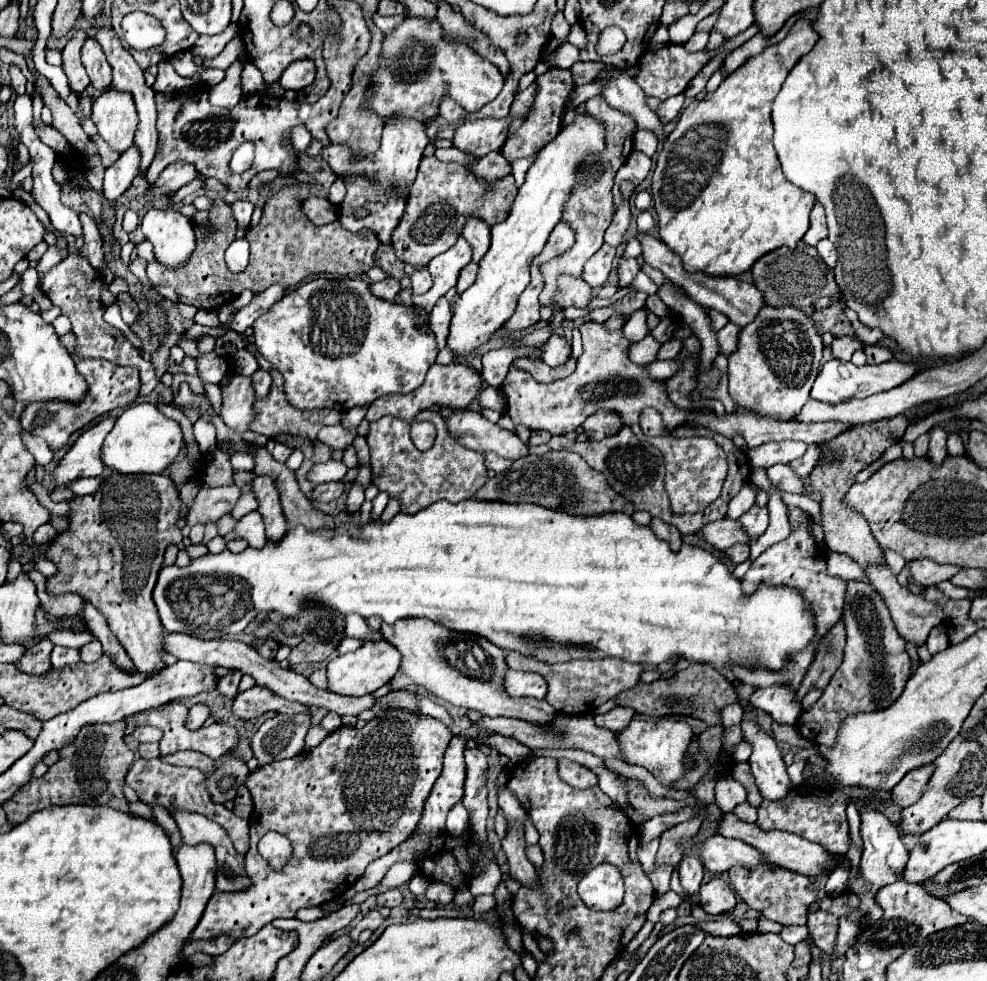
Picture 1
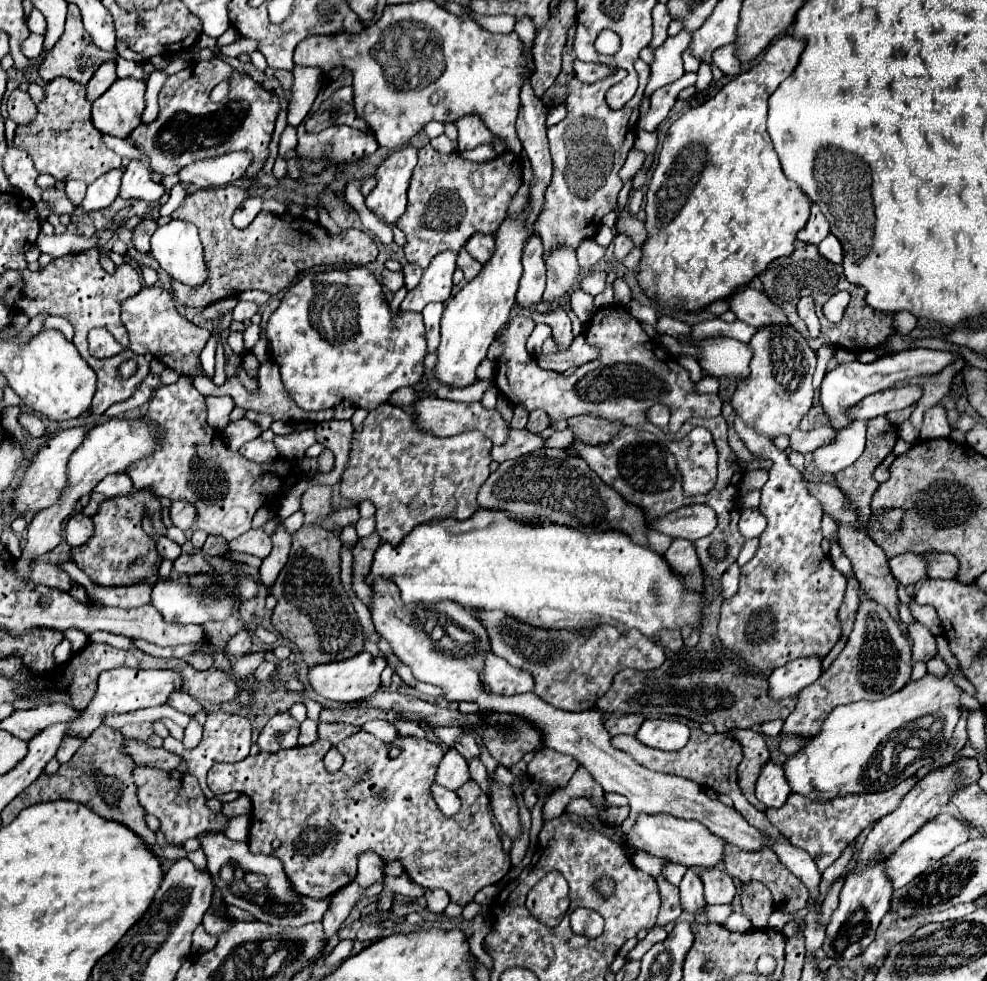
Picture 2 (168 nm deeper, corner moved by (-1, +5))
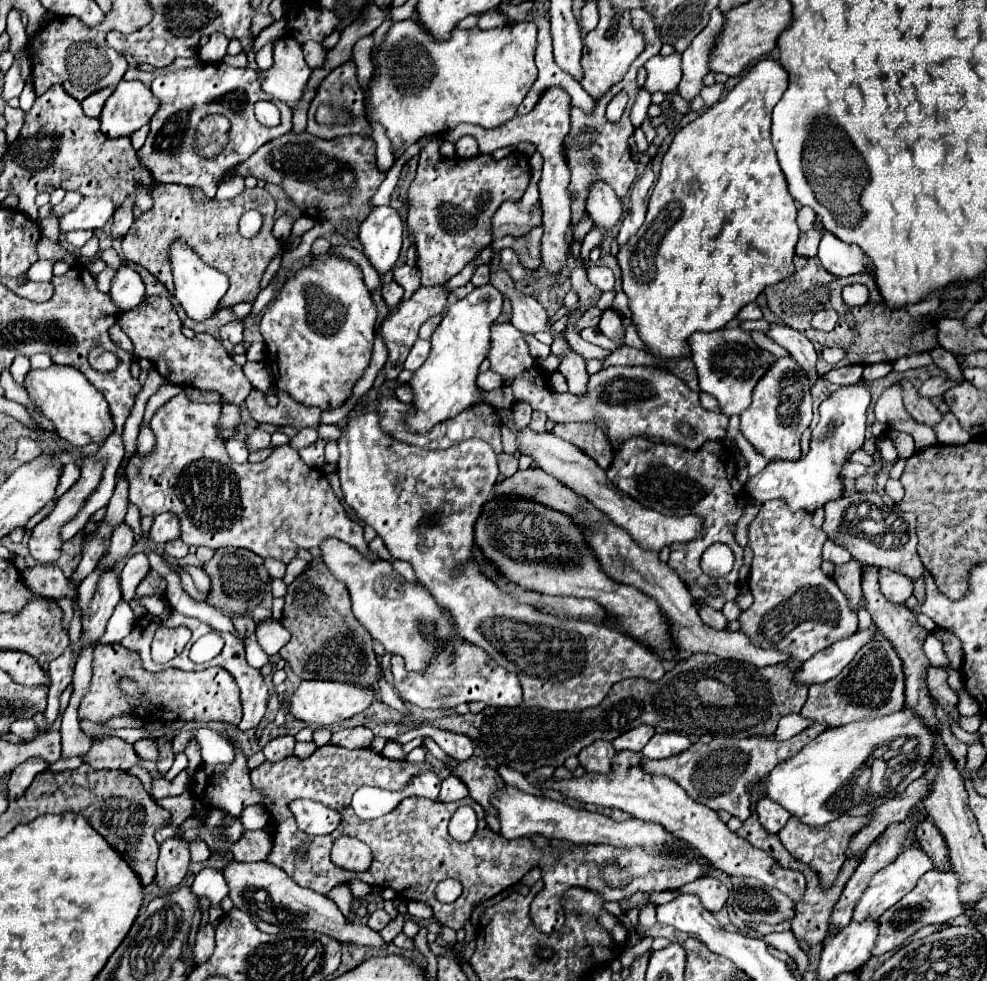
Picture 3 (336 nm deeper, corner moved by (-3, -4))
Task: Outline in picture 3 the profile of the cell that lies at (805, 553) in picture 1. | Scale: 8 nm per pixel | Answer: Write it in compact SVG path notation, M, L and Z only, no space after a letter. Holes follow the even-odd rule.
M784 499L762 503L760 513L748 527L748 545L754 551L748 585L754 603L738 617L740 631L748 635L750 643L786 651L792 661L802 663L856 633L856 613L850 611L834 579L820 569L824 541L826 535L812 525L812 515L804 515L802 511L792 515Z

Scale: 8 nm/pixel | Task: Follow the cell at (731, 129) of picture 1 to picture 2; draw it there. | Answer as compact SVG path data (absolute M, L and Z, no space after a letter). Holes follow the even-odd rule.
M790 36L780 38L776 44L772 44L766 54L762 56L762 60L748 70L742 76L736 76L732 82L728 82L714 98L706 100L704 104L700 104L698 108L690 108L686 114L682 114L668 130L668 136L664 140L660 158L658 158L658 166L652 174L652 180L648 184L648 192L646 192L646 242L642 244L642 258L638 262L638 272L636 272L636 282L642 288L642 292L652 298L662 310L676 310L676 312L700 312L706 306L710 306L716 300L726 300L730 298L734 292L746 288L754 276L758 276L760 272L764 272L768 268L768 264L780 256L790 256L794 250L794 240L798 230L802 230L808 222L808 210L810 210L810 202L808 198L800 192L800 186L792 180L788 180L780 168L780 160L772 148L770 136L766 132L766 114L768 114L768 98L770 94L780 86L782 80L786 80L786 76L790 76L800 60L800 54L804 50L804 42L802 40L794 40Z

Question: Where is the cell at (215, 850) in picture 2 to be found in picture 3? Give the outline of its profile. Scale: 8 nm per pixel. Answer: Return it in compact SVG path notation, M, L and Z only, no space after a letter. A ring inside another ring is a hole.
M230 861L222 873L224 873L224 879L230 887L228 897L232 899L232 903L240 911L248 911L248 915L252 915L256 927L264 933L286 933L292 929L300 929L300 931L324 933L328 937L334 937L340 943L356 943L356 945L366 945L366 947L386 947L380 933L372 931L370 927L366 927L362 923L348 921L340 913L336 903L330 901L330 897L300 887L298 883L294 883L286 875L286 871L280 871L280 867L276 867L268 861L256 861L256 863ZM258 891L266 891L268 899L262 903L256 901L254 895Z

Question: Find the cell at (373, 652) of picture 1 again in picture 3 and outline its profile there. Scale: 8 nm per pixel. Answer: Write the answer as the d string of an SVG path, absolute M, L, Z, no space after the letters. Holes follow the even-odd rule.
M302 681L300 687L292 697L288 697L290 703L290 713L296 719L316 723L316 725L332 725L336 721L354 717L362 713L370 703L376 699L378 691L376 689L366 689L366 687L352 687L350 683L336 683L336 681Z

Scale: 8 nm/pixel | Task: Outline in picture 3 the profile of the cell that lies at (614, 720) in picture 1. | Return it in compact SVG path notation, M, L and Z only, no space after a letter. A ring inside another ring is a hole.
M640 725L632 731L626 731L624 735L616 737L612 743L614 743L614 749L616 751L622 751L622 749L632 749L632 751L642 751L644 745L652 739L654 735L654 727L648 727L648 725Z

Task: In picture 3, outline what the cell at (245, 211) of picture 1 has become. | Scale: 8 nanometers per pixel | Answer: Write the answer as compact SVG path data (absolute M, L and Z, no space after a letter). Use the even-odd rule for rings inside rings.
M252 209L252 211L246 211L240 219L240 235L242 237L254 237L262 227L262 215L260 211Z

